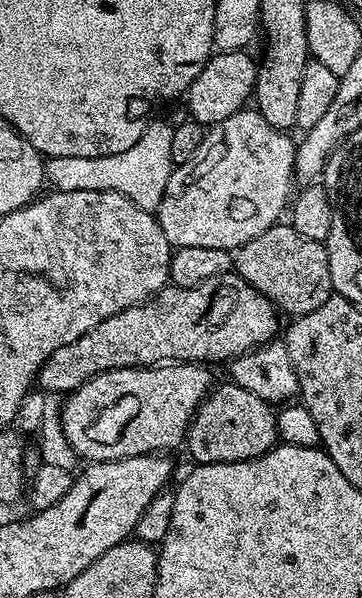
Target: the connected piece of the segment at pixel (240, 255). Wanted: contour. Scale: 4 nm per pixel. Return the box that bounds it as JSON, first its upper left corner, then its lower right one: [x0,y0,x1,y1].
[235,222,334,318]

